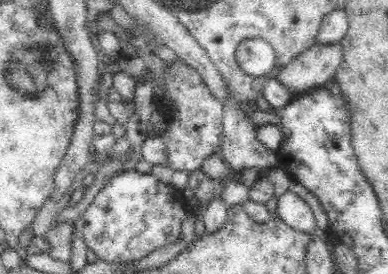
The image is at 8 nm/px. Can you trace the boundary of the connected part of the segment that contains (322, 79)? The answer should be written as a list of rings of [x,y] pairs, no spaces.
[[[317,43],[285,64],[276,78],[293,95],[328,86],[339,70],[343,56],[341,43]]]

